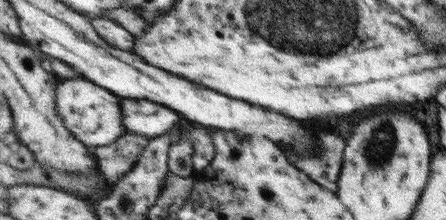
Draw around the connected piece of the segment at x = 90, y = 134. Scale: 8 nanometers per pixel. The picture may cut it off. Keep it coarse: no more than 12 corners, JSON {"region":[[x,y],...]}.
{"region":[[89,80],[57,88],[74,138],[94,149],[125,134],[121,98]]}

